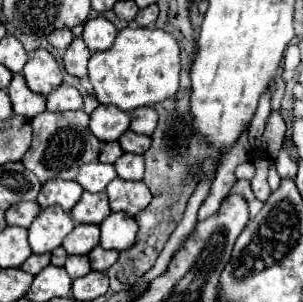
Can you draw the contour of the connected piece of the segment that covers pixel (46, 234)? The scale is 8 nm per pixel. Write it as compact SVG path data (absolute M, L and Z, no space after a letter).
M50 206L40 210L40 214L34 218L32 226L28 228L30 236L30 248L34 254L46 254L52 252L62 244L62 240L70 234L74 228L74 220L68 212L64 212L58 206Z

